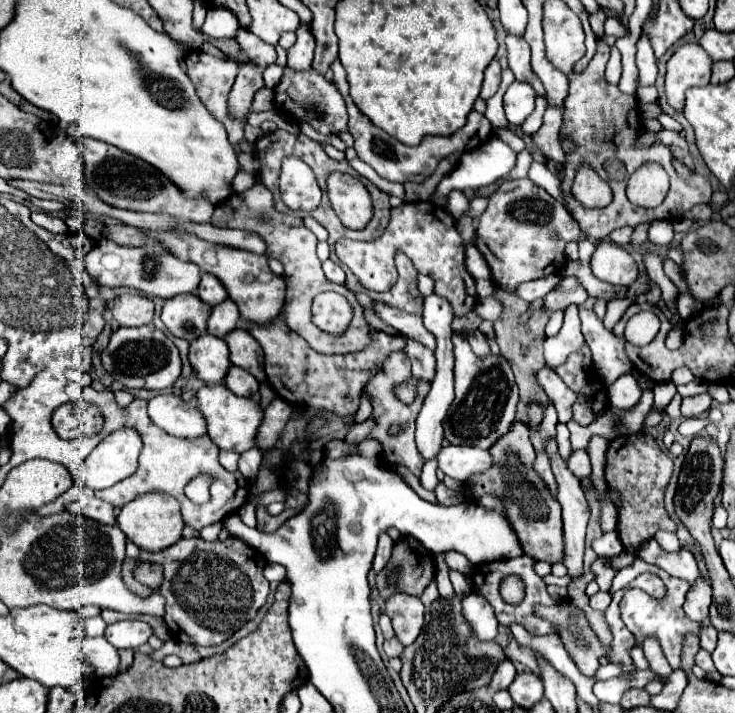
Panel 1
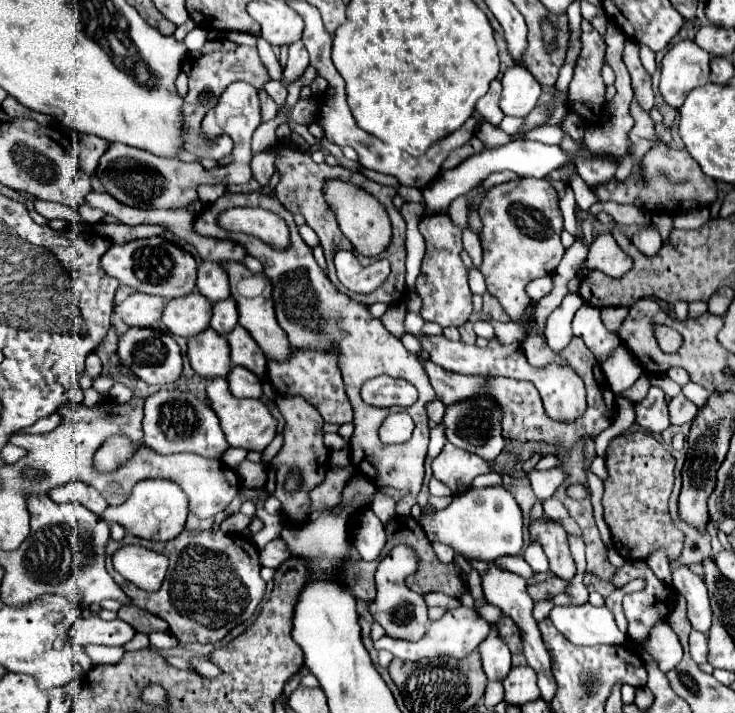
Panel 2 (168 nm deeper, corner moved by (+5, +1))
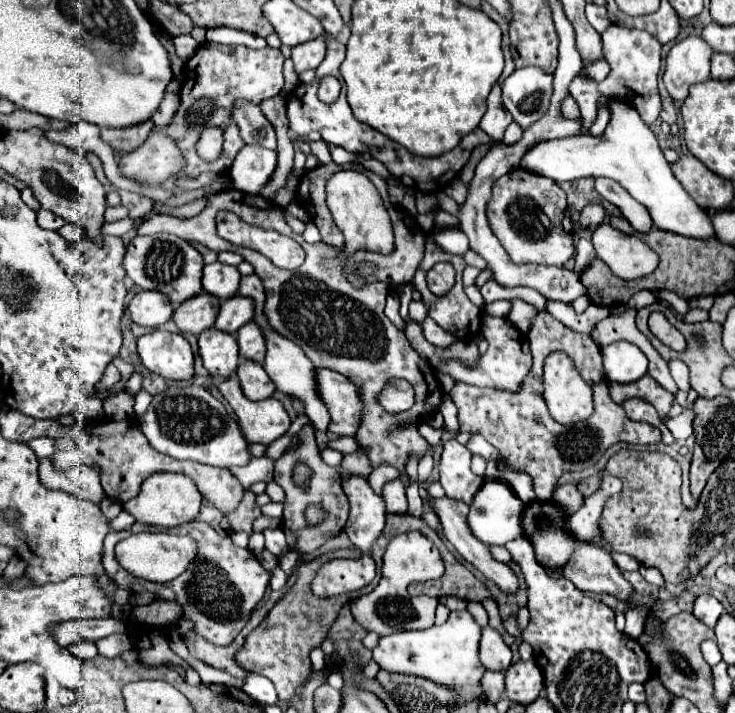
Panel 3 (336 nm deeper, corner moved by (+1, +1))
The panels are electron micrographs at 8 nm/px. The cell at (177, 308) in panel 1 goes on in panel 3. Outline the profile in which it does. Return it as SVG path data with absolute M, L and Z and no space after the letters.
M200 292L198 296L182 302L174 310L174 322L180 332L190 332L190 334L200 334L206 328L214 326L214 320L218 316L220 300L208 292Z

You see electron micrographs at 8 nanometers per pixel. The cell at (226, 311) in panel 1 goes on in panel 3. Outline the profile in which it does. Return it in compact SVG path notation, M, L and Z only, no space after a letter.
M232 296L222 302L220 314L216 318L216 328L228 334L236 334L240 326L254 318L254 300L244 296Z

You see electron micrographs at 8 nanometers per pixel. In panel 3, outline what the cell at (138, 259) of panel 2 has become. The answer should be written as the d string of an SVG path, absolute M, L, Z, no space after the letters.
M154 234L154 236L136 236L126 246L126 256L122 262L126 276L140 286L142 290L158 290L170 298L174 306L184 300L198 296L202 292L202 256L186 240L172 234Z

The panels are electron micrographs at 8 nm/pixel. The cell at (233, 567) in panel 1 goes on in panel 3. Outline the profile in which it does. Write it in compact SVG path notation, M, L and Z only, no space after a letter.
M192 520L192 522L186 522L186 524L170 530L174 534L188 534L196 542L198 556L192 560L192 564L188 564L186 572L182 572L178 578L174 578L172 582L166 582L166 584L142 582L142 580L136 580L136 576L132 576L130 572L126 572L114 558L114 546L122 538L126 538L130 534L138 534L138 532L152 532L152 528L144 526L140 522L134 522L130 526L130 530L108 532L108 536L104 540L104 556L102 556L102 564L108 572L108 576L120 588L124 588L132 594L152 592L156 596L156 600L178 602L182 606L182 618L194 624L192 630L198 636L202 636L204 640L208 640L216 646L228 646L250 620L256 604L264 598L266 586L270 580L270 574L266 576L266 570L262 568L262 564L258 562L254 552L250 552L248 548L238 548L230 536L220 536L210 524Z

